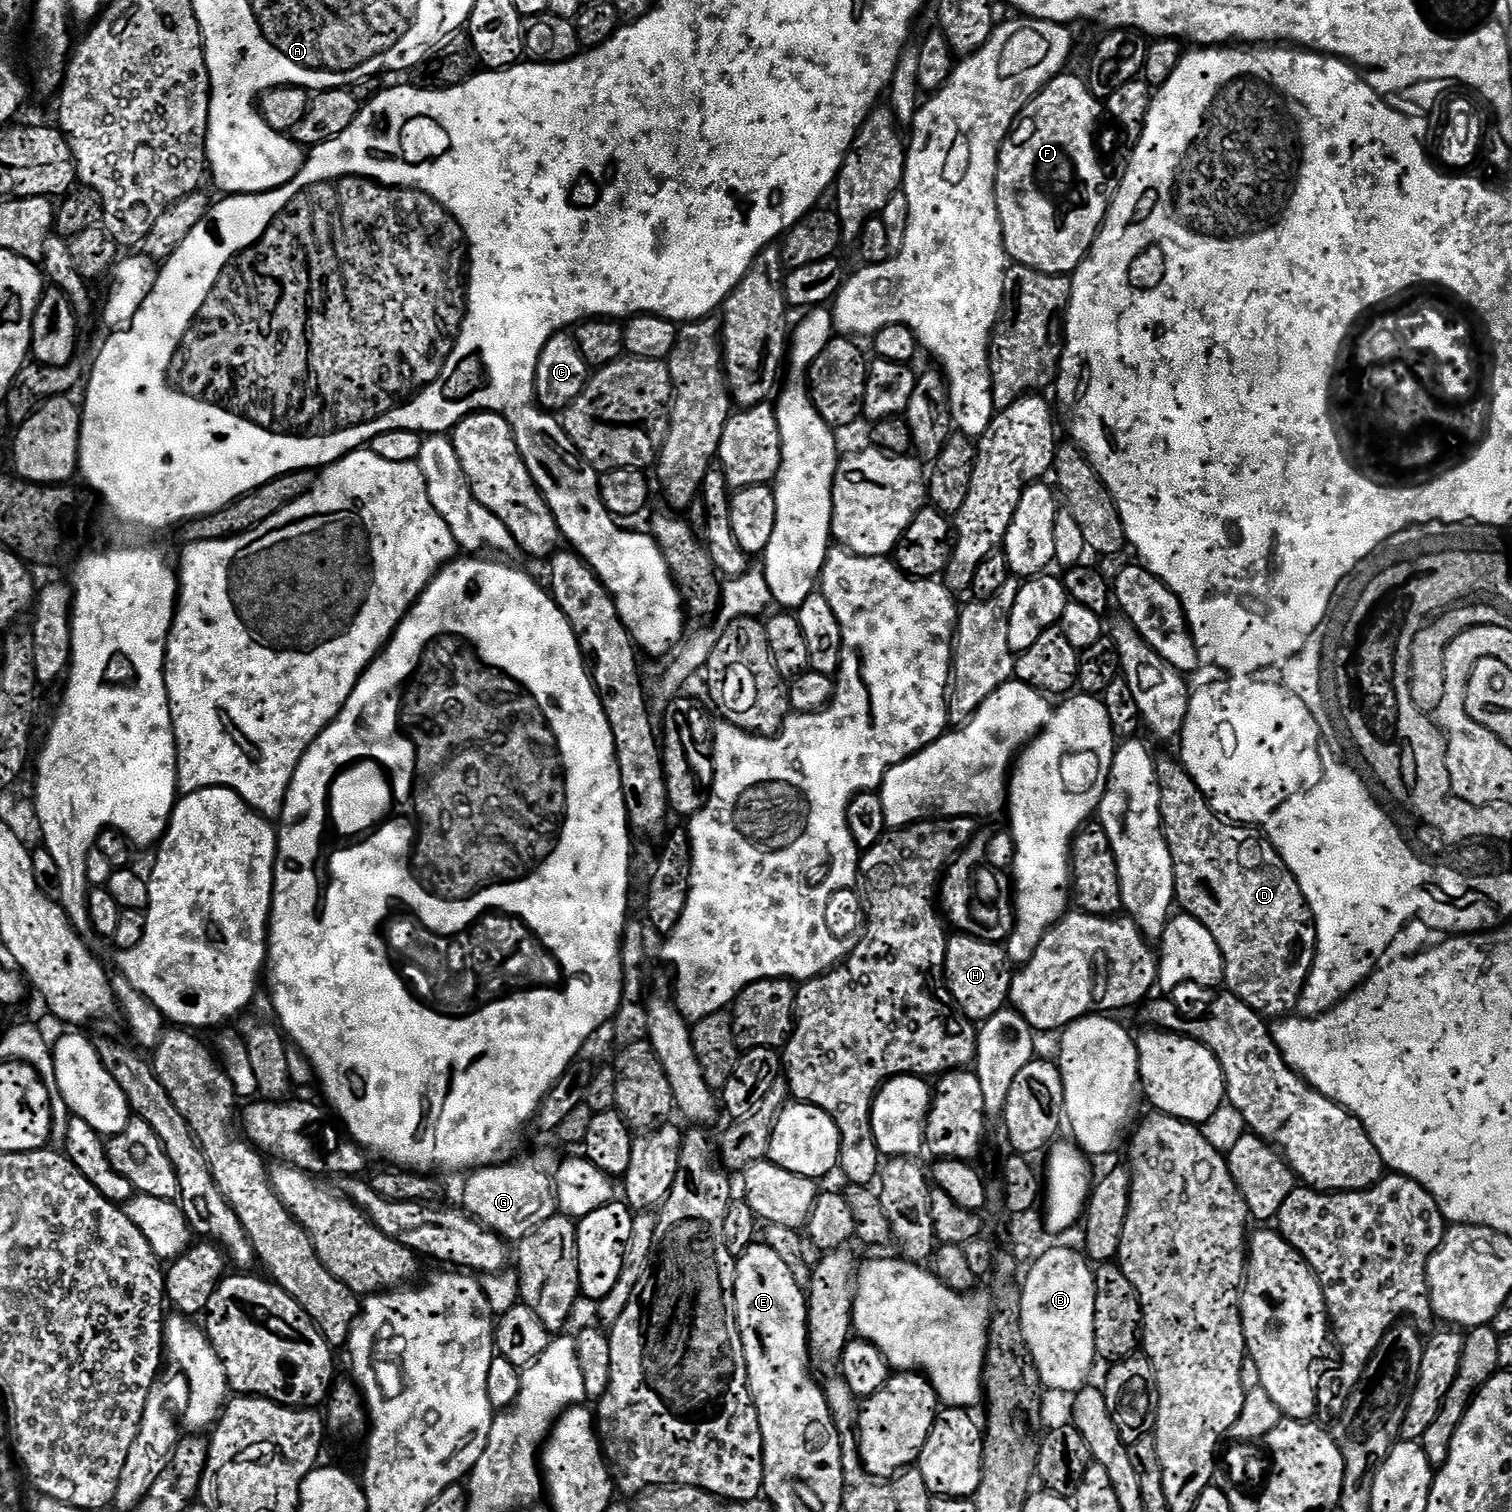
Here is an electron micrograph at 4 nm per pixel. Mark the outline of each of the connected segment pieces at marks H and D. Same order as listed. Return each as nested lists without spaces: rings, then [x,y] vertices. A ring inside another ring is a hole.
[[[949,935],[944,979],[948,981],[948,989],[957,1006],[972,1021],[983,1022],[1006,1008],[1013,975],[1014,961],[1003,943],[977,936]]]
[[[1160,756],[1156,760],[1156,770],[1161,790],[1161,822],[1173,855],[1175,899],[1187,915],[1198,918],[1202,926],[1214,934],[1214,942],[1218,942],[1224,955],[1227,991],[1242,998],[1265,1018],[1284,1018],[1295,1013],[1299,996],[1316,961],[1317,942],[1316,920],[1300,884],[1259,827],[1233,824],[1212,809],[1179,759]]]

